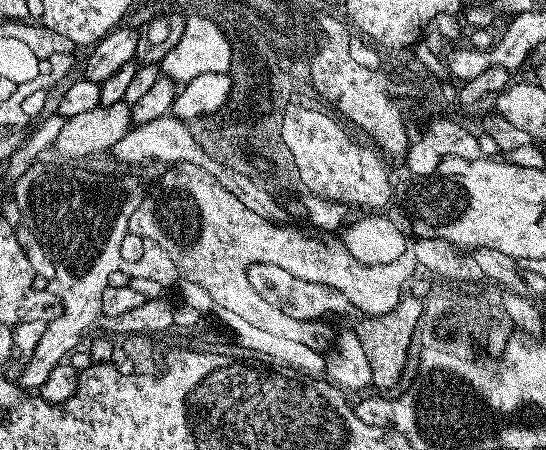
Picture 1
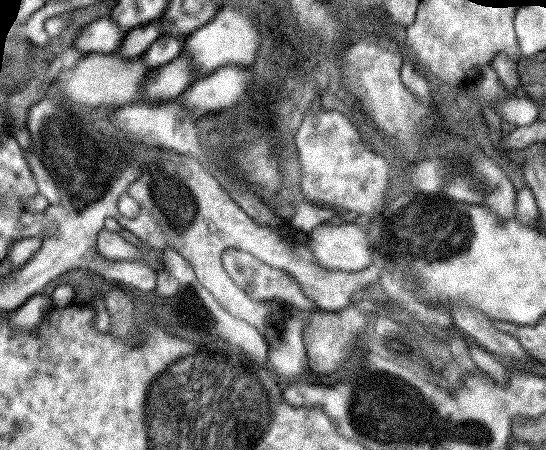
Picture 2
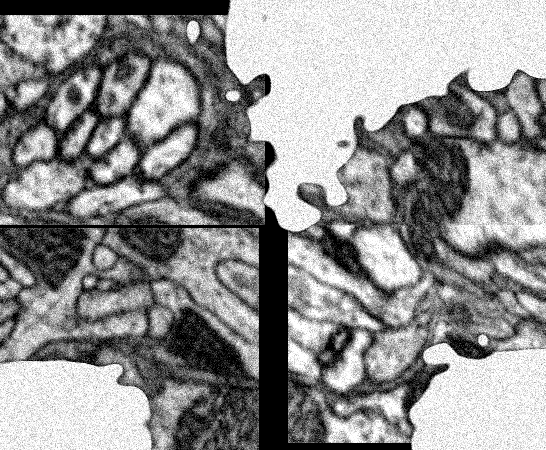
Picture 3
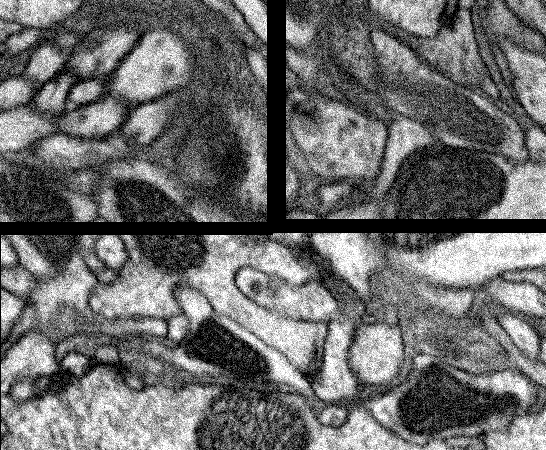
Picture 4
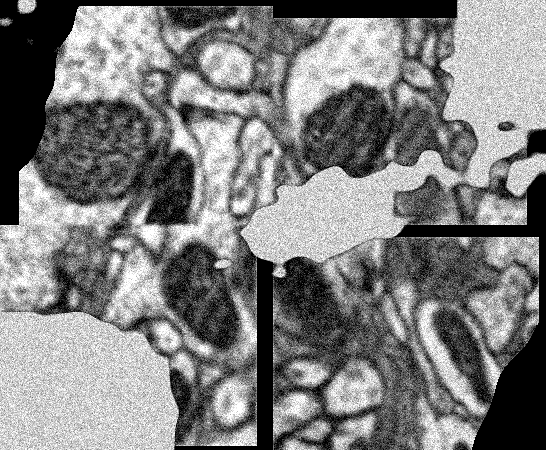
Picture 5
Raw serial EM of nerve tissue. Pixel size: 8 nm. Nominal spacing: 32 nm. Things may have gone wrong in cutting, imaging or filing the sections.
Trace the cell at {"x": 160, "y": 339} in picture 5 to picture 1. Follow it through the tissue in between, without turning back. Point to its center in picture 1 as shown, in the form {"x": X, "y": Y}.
{"x": 132, "y": 249}

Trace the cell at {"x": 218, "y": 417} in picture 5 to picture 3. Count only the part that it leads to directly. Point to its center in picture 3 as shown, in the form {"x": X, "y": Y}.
{"x": 94, "y": 203}

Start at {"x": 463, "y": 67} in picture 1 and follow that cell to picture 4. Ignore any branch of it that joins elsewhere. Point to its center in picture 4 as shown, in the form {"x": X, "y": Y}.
{"x": 531, "y": 72}

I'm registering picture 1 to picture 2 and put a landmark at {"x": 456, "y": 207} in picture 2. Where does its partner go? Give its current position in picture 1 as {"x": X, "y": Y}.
{"x": 449, "y": 179}

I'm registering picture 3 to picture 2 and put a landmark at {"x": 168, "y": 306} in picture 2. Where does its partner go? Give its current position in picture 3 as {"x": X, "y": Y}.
{"x": 169, "y": 345}

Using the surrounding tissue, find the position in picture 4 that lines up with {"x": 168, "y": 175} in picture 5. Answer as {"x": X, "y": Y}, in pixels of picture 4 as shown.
{"x": 246, "y": 369}

